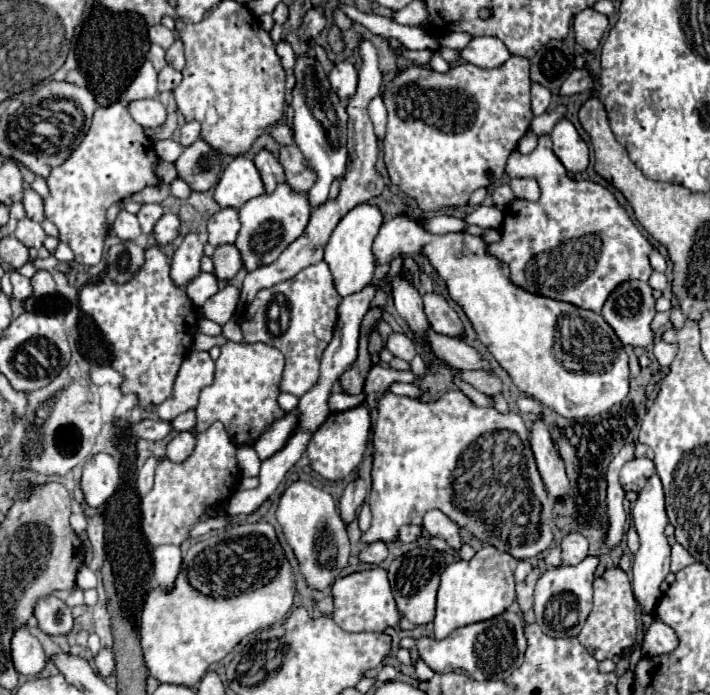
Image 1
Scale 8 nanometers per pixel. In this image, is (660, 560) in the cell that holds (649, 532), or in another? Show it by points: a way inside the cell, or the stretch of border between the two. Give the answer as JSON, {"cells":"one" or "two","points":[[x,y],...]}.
{"cells":"one","points":[[655,546]]}

